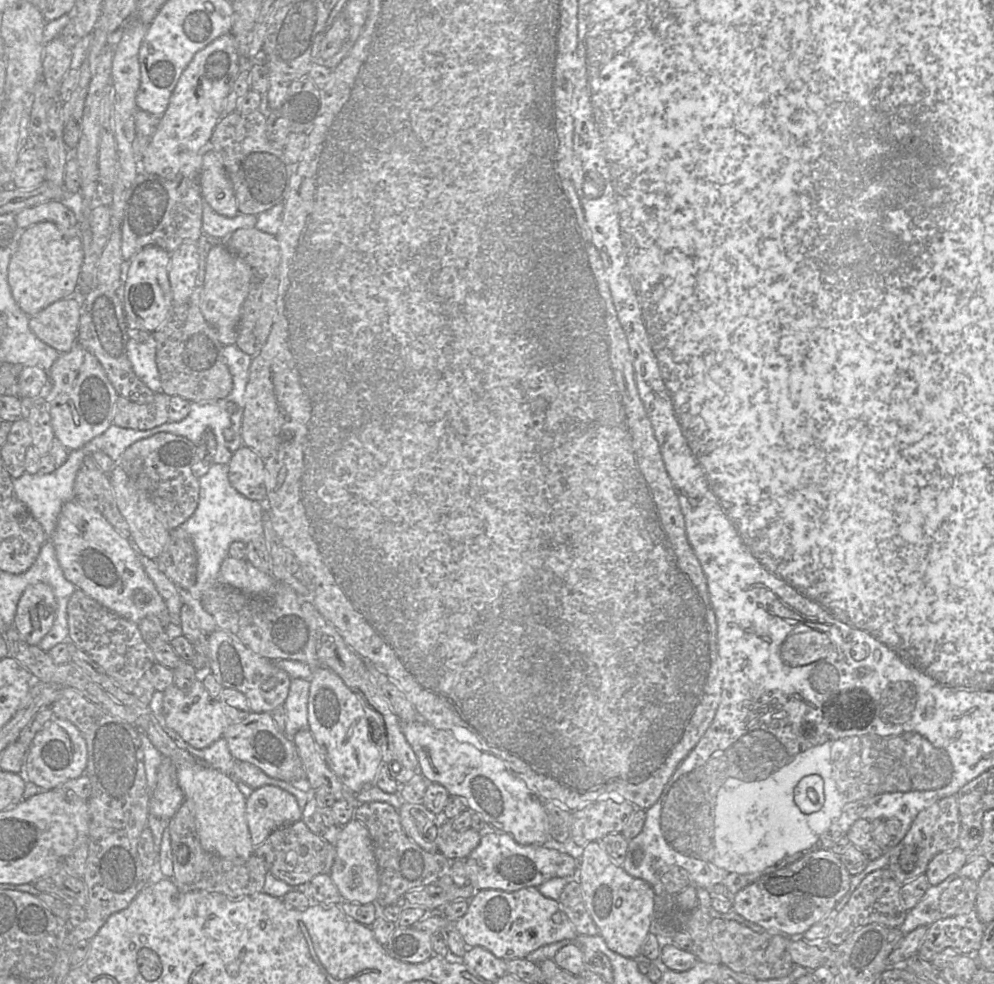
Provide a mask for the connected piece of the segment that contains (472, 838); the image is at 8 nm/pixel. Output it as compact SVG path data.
M443 818L438 828L436 844L438 852L449 860L465 859L479 845L482 834L473 829L457 831L451 821Z

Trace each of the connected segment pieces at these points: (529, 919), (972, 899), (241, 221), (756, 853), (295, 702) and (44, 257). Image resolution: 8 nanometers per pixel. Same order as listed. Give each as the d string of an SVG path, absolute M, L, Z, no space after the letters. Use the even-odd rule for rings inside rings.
M536 887L518 891L485 889L477 891L469 900L467 912L458 920L449 920L441 912L428 914L413 926L428 934L441 932L444 928L456 929L468 947L483 947L503 960L523 959L538 948L561 940L572 940L578 933L558 900L541 894Z
M955 876L940 896L939 911L942 918L976 910L977 888L977 881Z
M203 202L202 229L206 235L226 239L233 232L241 228L254 228L257 222L256 215L239 213L233 218L217 214L209 204Z
M829 743L816 745L802 753L799 753L788 765L784 766L779 771L764 780L743 782L738 779L728 779L719 789L716 798L714 811L715 848L712 863L719 868L727 870L728 872L734 872L738 874L750 874L762 871L765 868L774 865L777 861L781 860L785 856L811 848L818 838L832 825L834 821L839 818L844 809L849 807L847 802L848 801L845 801L840 795L832 776Z
M291 679L289 693L284 703L287 724L284 734L293 741L295 734L308 727L309 679Z
M43 221L22 230L17 249L8 265L8 283L14 300L29 317L51 303L71 297L74 294L84 261L80 224L78 225L79 229L59 228L53 222Z

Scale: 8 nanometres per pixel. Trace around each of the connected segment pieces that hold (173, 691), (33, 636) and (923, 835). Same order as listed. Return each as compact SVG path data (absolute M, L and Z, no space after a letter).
M196 680L188 689L180 689L172 684L163 694L163 716L166 725L194 748L209 747L223 737L230 725L230 720L224 713L218 699L210 695L200 680Z
M36 583L26 587L15 613L13 626L30 645L38 646L50 631L57 614L57 602L51 587Z
M947 796L920 811L902 840L886 850L889 856L888 869L902 885L925 875L929 862L939 853L958 847L960 816L956 796Z

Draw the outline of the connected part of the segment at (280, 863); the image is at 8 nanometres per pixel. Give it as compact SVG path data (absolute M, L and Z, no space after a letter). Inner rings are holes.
M299 820L274 830L258 847L254 855L262 859L267 871L289 885L310 883L317 875L330 874L336 857L334 845L314 834L307 825Z

